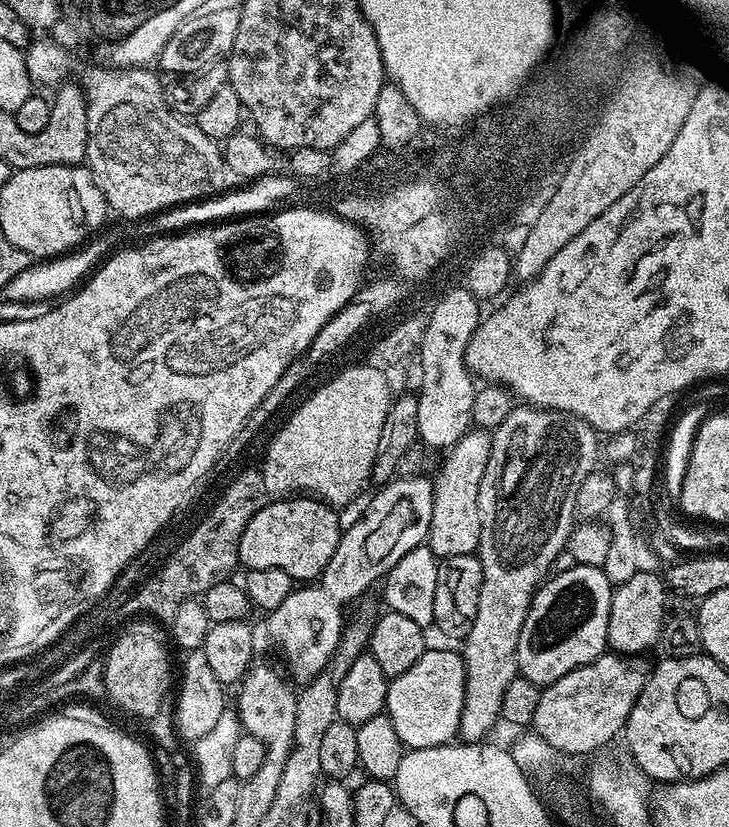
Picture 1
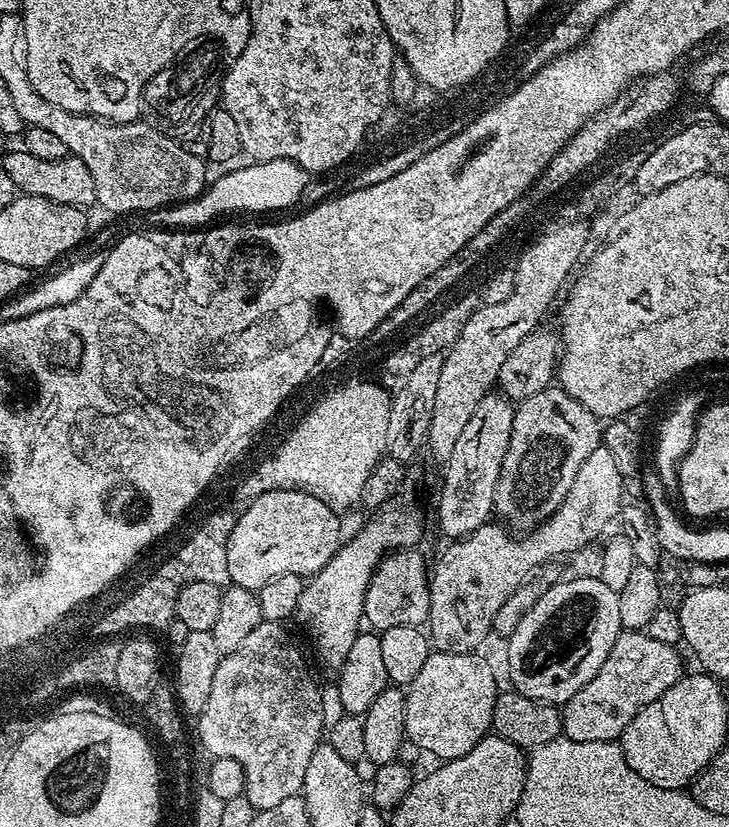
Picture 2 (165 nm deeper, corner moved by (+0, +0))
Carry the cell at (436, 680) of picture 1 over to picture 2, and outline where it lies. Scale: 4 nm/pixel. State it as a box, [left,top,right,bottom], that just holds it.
[404,651,497,761]

